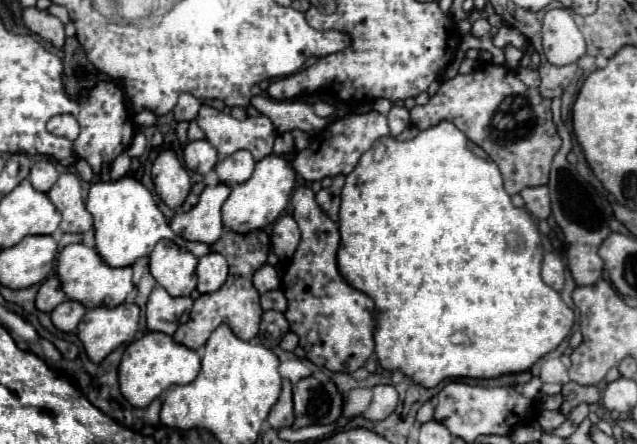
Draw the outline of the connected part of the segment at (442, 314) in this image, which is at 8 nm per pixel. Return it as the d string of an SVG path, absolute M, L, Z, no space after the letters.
M450 120L438 122L434 128L418 132L412 140L398 142L392 136L382 136L358 162L358 166L346 176L340 204L340 248L338 270L342 278L356 290L368 294L378 308L378 326L374 332L376 356L386 370L404 370L416 384L434 388L444 378L496 378L500 374L524 372L544 354L552 352L572 330L574 312L562 302L560 294L542 282L542 237L538 224L530 212L516 208L504 190L502 174L494 160L486 154L472 150L468 136L458 130Z

